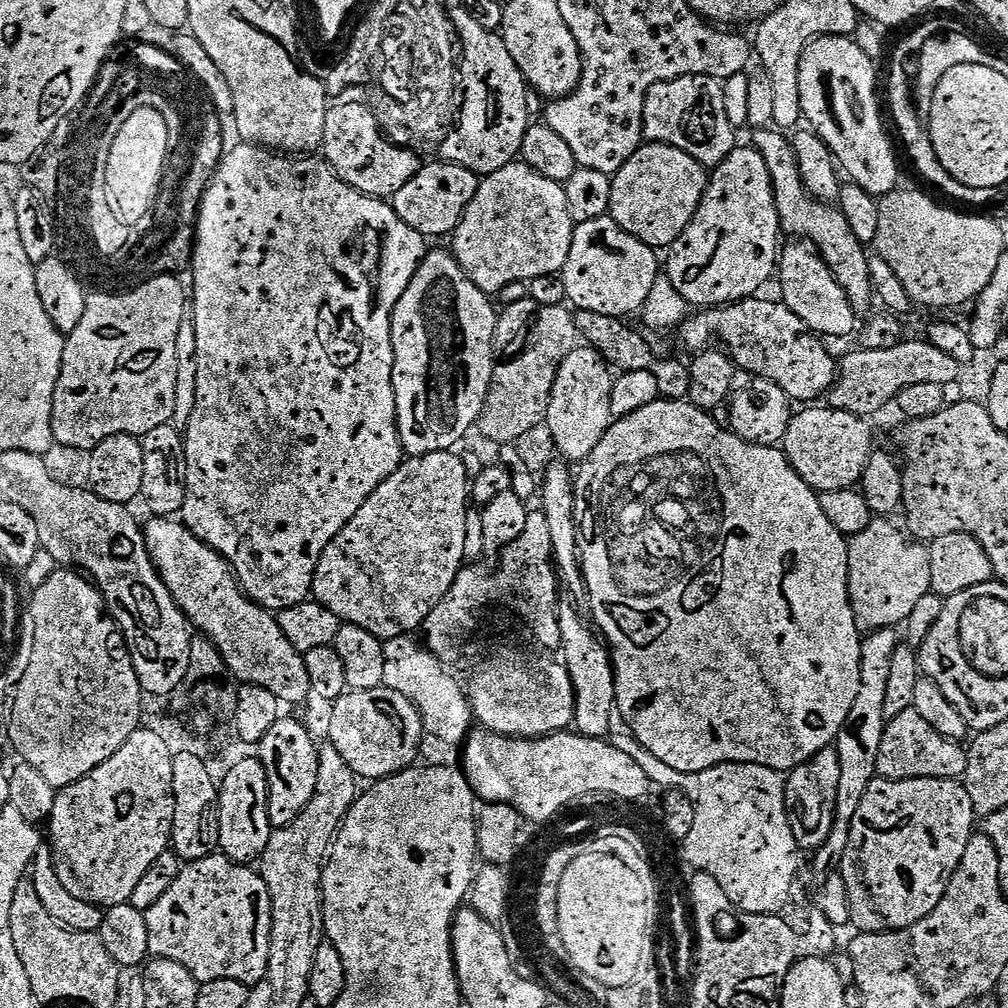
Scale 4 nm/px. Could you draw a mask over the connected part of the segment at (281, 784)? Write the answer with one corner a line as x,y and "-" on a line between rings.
282,718
274,722
266,741
268,753
262,756
268,771
268,805
273,829
285,828
302,814
302,810
314,798
318,786
318,741
308,733
299,719

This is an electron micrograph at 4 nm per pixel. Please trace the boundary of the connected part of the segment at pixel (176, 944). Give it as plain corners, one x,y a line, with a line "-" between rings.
223,854
185,863
178,882
144,913
148,955
178,962
199,984
233,980
255,986
267,977
272,953
272,899
263,875

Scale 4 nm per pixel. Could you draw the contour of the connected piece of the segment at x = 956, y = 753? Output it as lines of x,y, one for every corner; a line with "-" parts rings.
916,708
891,717
882,734
882,750
878,750
877,773
886,780
960,780
968,769
968,748
948,740

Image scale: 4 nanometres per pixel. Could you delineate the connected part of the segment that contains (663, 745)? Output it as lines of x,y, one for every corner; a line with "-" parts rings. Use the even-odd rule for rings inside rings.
661,398
650,406
642,406
642,410
634,410
634,414
613,419
608,432
594,446
594,450
579,465
575,473
576,481
576,525
578,526
578,546
580,547
580,569
584,571
584,586
586,589
586,601
592,607
591,619
598,629
599,635
607,644
612,654
612,669
616,672
616,707
622,713
622,720
628,723
627,731
635,736
636,741
654,758
662,758
666,766
674,766
674,770
683,772
705,772
714,766
723,764
757,764
773,768
775,772
787,774
792,769
802,766
810,758
814,758
823,748
831,748
835,745
840,732
850,718
850,710
854,710
854,702
860,693
860,685
864,683
862,678
862,628
856,623
856,615
852,609
852,595
848,589
848,553
849,541
836,529
834,522
826,518
825,511
820,505
819,495
804,481
792,468
787,456
779,447
764,447
762,445
748,444
741,440
727,427
719,428
711,420
709,413
703,408
697,408
687,399
667,400
-
649,608
659,608
654,616

